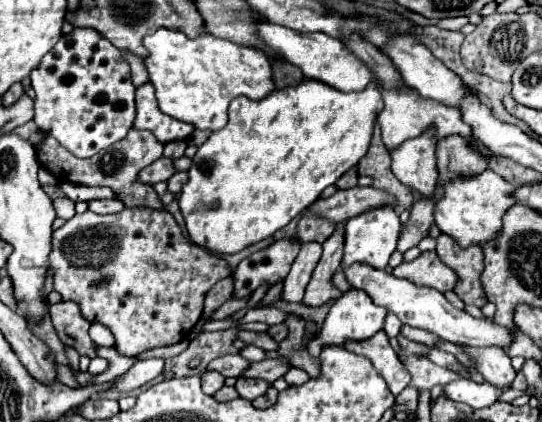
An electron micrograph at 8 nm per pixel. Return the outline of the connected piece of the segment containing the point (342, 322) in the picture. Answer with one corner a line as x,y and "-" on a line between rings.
351,289
349,293
345,293
339,301
335,301
331,305
331,311
323,323
321,335
309,342
309,354
312,357
318,357
321,353
321,346
343,345
345,341
365,341
365,339
373,337
377,331
383,329
385,315
387,315
387,309
375,305
371,301
371,297
367,297
367,293
363,293
359,289

